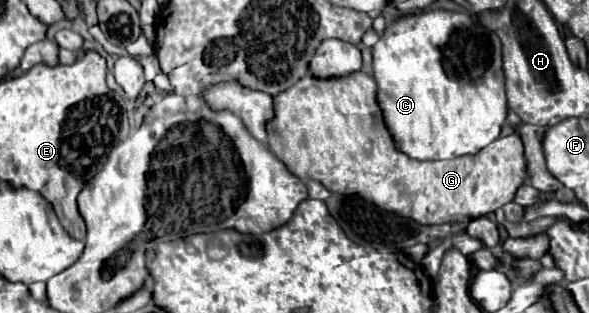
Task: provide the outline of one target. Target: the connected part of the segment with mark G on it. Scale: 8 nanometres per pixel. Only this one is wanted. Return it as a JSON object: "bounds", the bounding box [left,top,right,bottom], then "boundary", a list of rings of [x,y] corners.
{"bounds":[266,72,526,224],"boundary":[[[352,72],[342,78],[316,78],[306,74],[298,84],[286,88],[274,100],[274,120],[266,124],[270,150],[288,166],[292,174],[302,180],[318,180],[326,190],[344,196],[356,194],[382,210],[394,212],[404,218],[412,218],[418,224],[444,224],[444,222],[464,222],[480,218],[506,202],[514,200],[516,190],[526,182],[524,170],[524,146],[518,134],[498,138],[474,156],[458,156],[452,160],[422,162],[410,160],[406,154],[398,152],[392,136],[388,134],[382,110],[376,102],[376,82],[364,72]]]}

